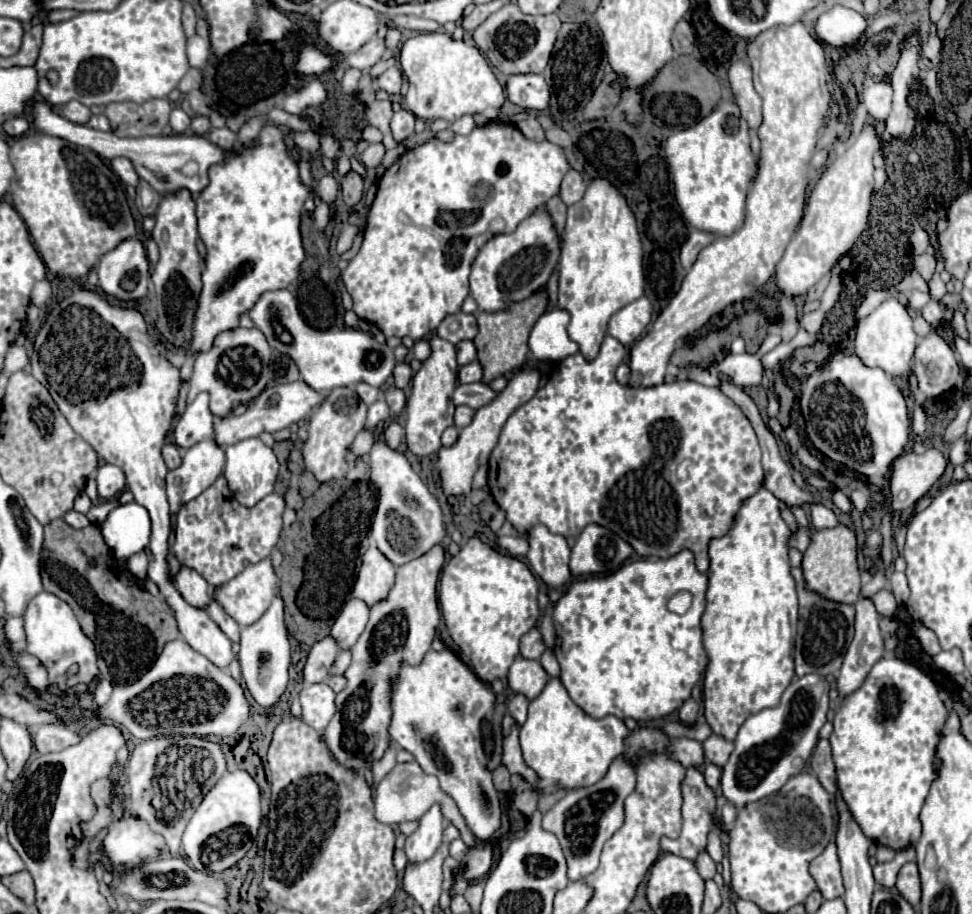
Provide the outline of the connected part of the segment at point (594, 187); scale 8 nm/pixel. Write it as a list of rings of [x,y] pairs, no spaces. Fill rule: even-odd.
[[[597,176],[587,184],[585,196],[569,206],[567,224],[563,232],[563,246],[559,258],[559,306],[569,310],[569,338],[575,340],[585,358],[593,358],[599,352],[603,336],[607,332],[609,318],[625,304],[643,296],[645,270],[643,270],[643,246],[637,230],[635,214],[631,212],[627,198],[607,178]]]

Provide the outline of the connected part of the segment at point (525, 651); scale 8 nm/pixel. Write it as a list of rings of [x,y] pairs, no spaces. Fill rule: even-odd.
[[[531,628],[531,632],[527,632],[527,636],[523,636],[521,640],[521,656],[537,660],[543,654],[543,650],[545,650],[545,644],[539,628]]]

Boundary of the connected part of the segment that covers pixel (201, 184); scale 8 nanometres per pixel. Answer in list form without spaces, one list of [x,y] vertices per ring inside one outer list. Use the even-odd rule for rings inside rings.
[[[35,100],[33,104],[33,124],[37,130],[59,136],[63,140],[69,140],[73,144],[85,146],[99,156],[113,160],[113,158],[129,158],[139,172],[143,180],[147,180],[153,190],[157,190],[161,196],[167,192],[175,192],[179,188],[187,188],[193,194],[201,192],[207,186],[207,168],[213,164],[219,164],[229,156],[229,152],[221,150],[213,142],[207,140],[207,136],[197,136],[197,134],[171,134],[171,136],[143,136],[143,138],[119,138],[113,132],[99,132],[89,128],[87,124],[73,124],[67,118],[63,118],[59,112],[55,112],[47,102]]]

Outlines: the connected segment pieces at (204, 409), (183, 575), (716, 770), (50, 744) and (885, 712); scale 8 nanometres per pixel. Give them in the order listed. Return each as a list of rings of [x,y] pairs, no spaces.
[[[199,394],[191,404],[187,404],[187,416],[181,416],[175,430],[173,442],[179,448],[191,448],[205,438],[213,436],[213,416],[209,412],[209,394]]]
[[[181,566],[181,570],[177,572],[175,580],[177,580],[177,588],[179,588],[181,596],[191,606],[207,608],[207,604],[211,602],[211,598],[209,598],[209,584],[203,580],[203,576],[199,576],[199,572]]]
[[[707,762],[707,764],[705,764],[705,770],[703,770],[703,774],[705,774],[705,780],[707,780],[707,784],[709,784],[713,790],[717,790],[717,788],[719,788],[719,780],[721,780],[721,768],[719,768],[717,764],[711,764],[711,762]]]
[[[45,724],[39,730],[41,732],[35,732],[35,736],[33,736],[33,742],[35,742],[35,748],[39,750],[39,754],[57,752],[57,750],[63,750],[63,748],[79,742],[79,736],[67,726]]]
[[[881,658],[865,682],[843,698],[835,712],[833,734],[829,736],[833,748],[833,762],[837,768],[837,788],[851,808],[851,816],[863,830],[863,834],[879,846],[887,846],[895,852],[913,846],[921,836],[919,812],[927,800],[927,792],[935,778],[933,754],[937,744],[937,730],[947,720],[947,708],[937,694],[937,686],[913,664],[899,658]]]

